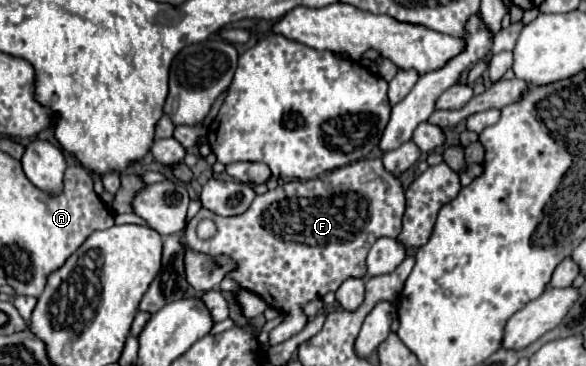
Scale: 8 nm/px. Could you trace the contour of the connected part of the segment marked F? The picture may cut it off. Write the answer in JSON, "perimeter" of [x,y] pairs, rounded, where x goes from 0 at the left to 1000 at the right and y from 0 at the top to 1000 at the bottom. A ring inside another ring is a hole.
{"perimeter":[[[640,429],[640,434],[616,434],[592,456],[578,456],[561,478],[531,495],[493,495],[466,522],[456,522],[452,533],[439,533],[425,577],[404,593],[374,593],[353,571],[343,571],[319,609],[316,658],[326,680],[340,691],[398,702],[408,730],[391,757],[398,757],[415,790],[439,801],[459,839],[490,855],[490,872],[459,910],[459,943],[466,948],[497,926],[520,893],[524,866],[517,861],[517,833],[524,833],[534,817],[548,817],[561,795],[575,795],[585,762],[626,757],[623,702],[633,669],[650,648],[677,648],[684,631],[688,582],[691,582],[691,522],[684,511],[684,495],[654,456],[654,440],[647,429]],[[343,593],[367,604],[370,615],[367,648],[350,658],[336,648],[333,626]]]}

